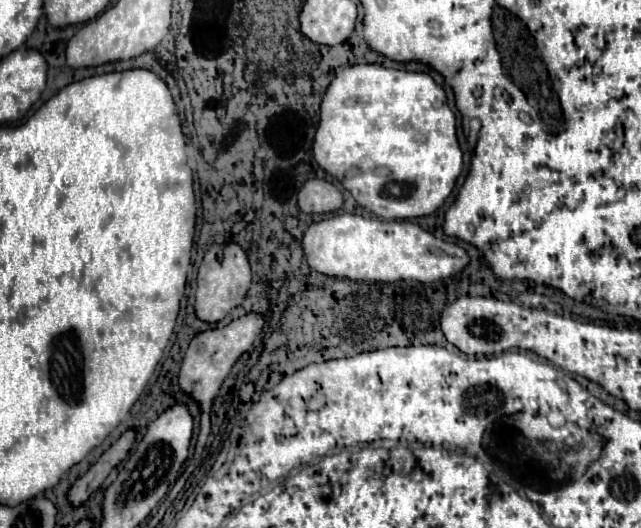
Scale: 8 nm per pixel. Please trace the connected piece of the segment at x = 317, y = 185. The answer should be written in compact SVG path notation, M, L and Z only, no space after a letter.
M308 179L298 193L298 205L304 213L332 213L342 203L342 191L324 179Z

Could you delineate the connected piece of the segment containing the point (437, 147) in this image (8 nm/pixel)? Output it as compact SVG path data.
M378 65L346 67L334 77L322 99L320 125L312 147L314 159L354 195L358 205L382 219L432 215L444 205L464 167L456 137L456 115L446 101L444 89L428 73Z

